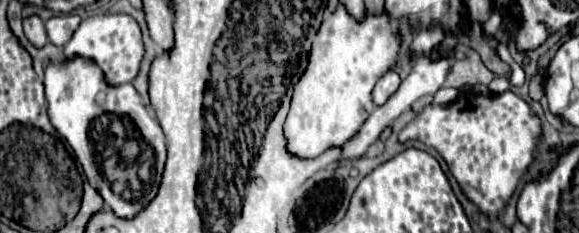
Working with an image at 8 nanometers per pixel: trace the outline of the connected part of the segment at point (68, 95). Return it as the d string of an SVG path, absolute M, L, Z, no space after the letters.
M86 57L50 61L44 67L44 97L56 131L70 143L88 183L118 217L134 217L158 193L166 141L158 121L146 111L130 85L108 85L104 73Z

